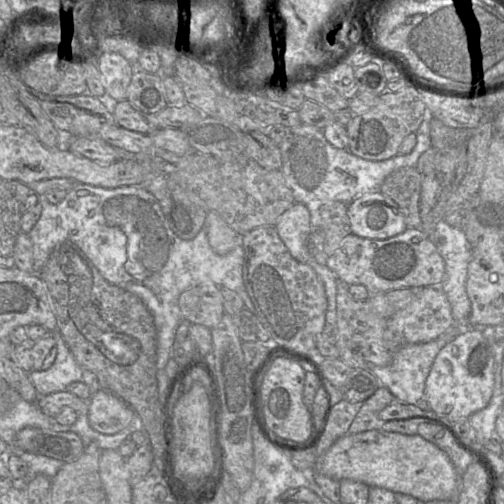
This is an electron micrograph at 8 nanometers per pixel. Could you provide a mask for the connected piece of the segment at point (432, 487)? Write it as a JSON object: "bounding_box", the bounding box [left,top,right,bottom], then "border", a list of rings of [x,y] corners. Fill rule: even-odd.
{"bounding_box":[315,430,459,502],"border":[[[384,430],[345,434],[318,457],[315,471],[337,480],[354,480],[368,486],[403,493],[423,502],[449,500],[459,491],[459,473],[439,447],[420,435]]]}

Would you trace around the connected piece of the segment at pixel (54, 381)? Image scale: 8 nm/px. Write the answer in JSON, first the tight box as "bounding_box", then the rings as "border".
{"bounding_box":[29,330,83,396],"border":[[[58,330],[53,332],[57,356],[53,365],[44,371],[29,372],[30,379],[40,396],[67,390],[76,381],[82,381],[83,367],[78,364]]]}

